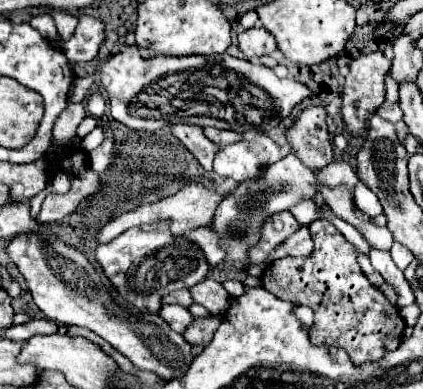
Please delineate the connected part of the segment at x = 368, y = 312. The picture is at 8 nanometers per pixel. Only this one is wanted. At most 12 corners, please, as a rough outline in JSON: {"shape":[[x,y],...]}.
{"shape":[[344,235],[270,263],[262,285],[314,311],[310,341],[354,365],[406,323]]}

